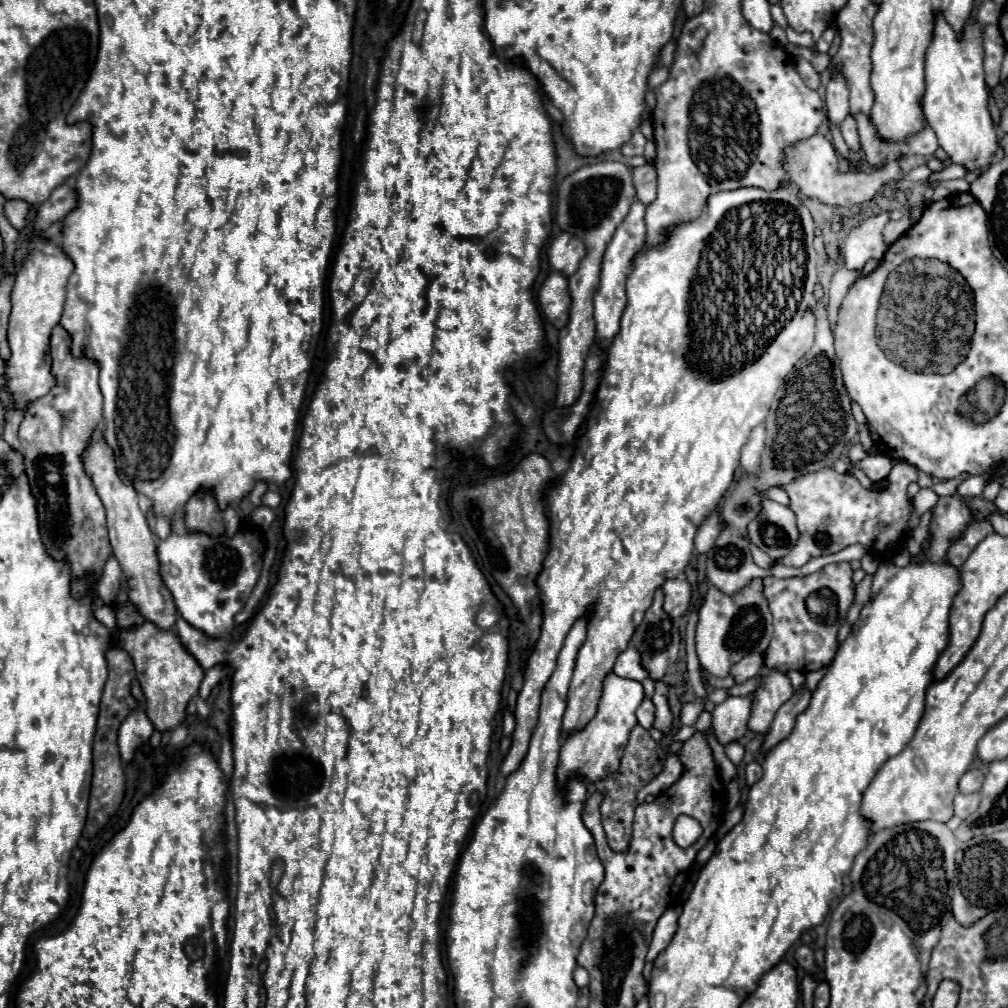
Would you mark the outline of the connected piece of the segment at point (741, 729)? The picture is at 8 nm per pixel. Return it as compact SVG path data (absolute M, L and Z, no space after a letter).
M740 696L726 698L712 712L712 732L716 740L722 746L740 740L744 732L748 730L746 728L748 718L750 718L750 696L748 698L740 698Z

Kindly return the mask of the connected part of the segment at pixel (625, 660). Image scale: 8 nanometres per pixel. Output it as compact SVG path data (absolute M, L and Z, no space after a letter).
M626 648L618 656L618 660L614 664L614 672L622 678L630 678L630 680L638 680L638 682L642 682L648 676L648 670L642 666L642 658L636 648Z

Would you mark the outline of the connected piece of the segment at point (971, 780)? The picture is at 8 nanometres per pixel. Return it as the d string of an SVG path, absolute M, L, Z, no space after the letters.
M968 770L968 772L960 778L960 792L962 792L962 794L978 792L980 786L982 786L982 782L984 782L982 770Z

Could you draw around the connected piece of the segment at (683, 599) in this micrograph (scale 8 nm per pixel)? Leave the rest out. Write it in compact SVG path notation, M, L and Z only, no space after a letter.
M666 580L664 586L664 612L670 614L672 618L680 618L688 606L690 606L690 598L692 598L692 586L688 580Z

